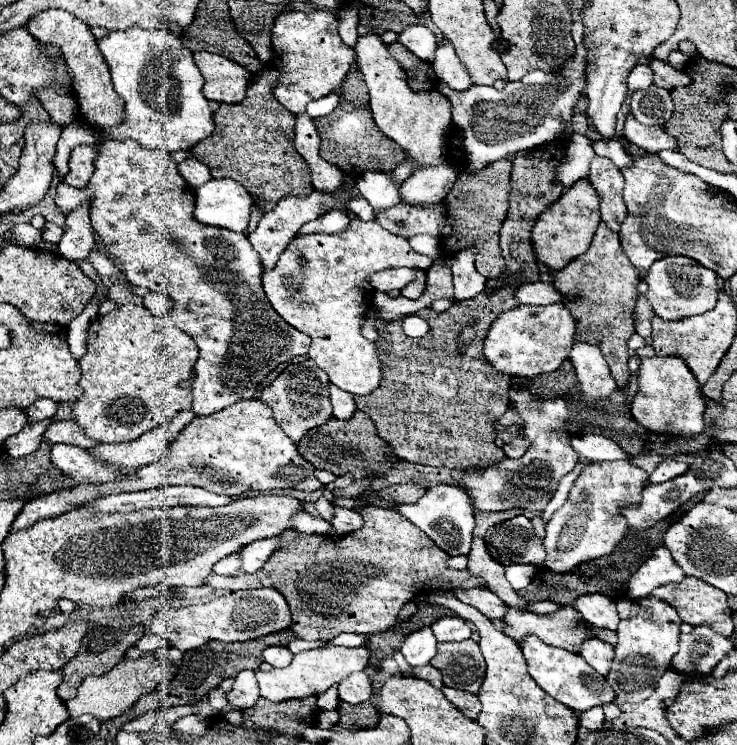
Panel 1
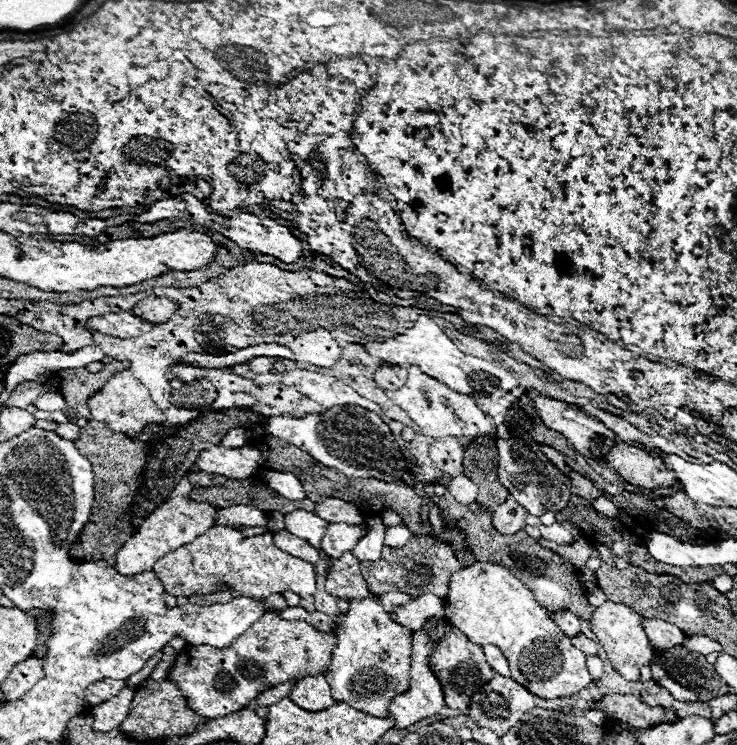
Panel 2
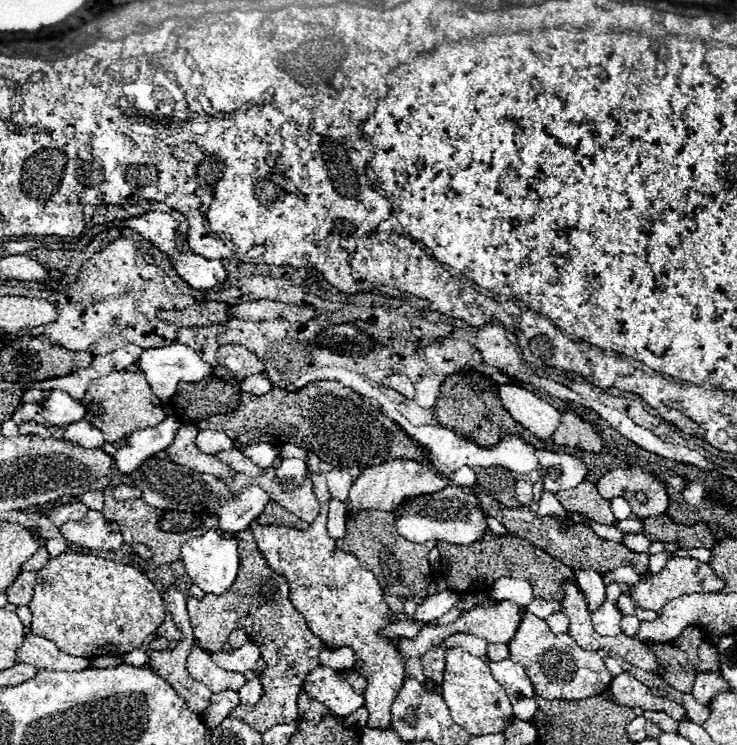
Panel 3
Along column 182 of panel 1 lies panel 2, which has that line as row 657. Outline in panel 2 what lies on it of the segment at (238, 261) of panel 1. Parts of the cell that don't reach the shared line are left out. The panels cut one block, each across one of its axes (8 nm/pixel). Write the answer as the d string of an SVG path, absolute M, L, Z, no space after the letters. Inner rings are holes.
M264 614L256 626L224 650L184 650L168 672L168 680L176 682L194 712L218 718L248 706L258 694L278 684L326 674L336 642L336 626L332 632L320 632L304 620L284 620L278 614Z

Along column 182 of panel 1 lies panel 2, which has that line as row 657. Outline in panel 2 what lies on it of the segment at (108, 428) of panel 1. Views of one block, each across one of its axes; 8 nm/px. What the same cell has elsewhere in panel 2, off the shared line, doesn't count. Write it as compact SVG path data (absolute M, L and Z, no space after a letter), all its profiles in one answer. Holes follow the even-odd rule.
M350 600L348 612L336 616L338 622L338 646L332 652L332 668L326 674L326 682L332 686L332 694L338 702L356 706L368 714L386 716L388 702L408 690L410 684L410 652L412 652L412 632L392 620L388 612L376 600Z

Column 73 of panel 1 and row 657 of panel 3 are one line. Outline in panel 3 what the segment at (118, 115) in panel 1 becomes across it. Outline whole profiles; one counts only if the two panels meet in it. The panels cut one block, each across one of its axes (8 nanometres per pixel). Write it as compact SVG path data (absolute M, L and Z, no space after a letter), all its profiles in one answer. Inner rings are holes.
M28 634L22 646L16 650L16 662L28 662L36 668L48 670L66 670L66 672L80 672L88 666L90 658L78 658L60 652L52 640L46 640L36 634Z

